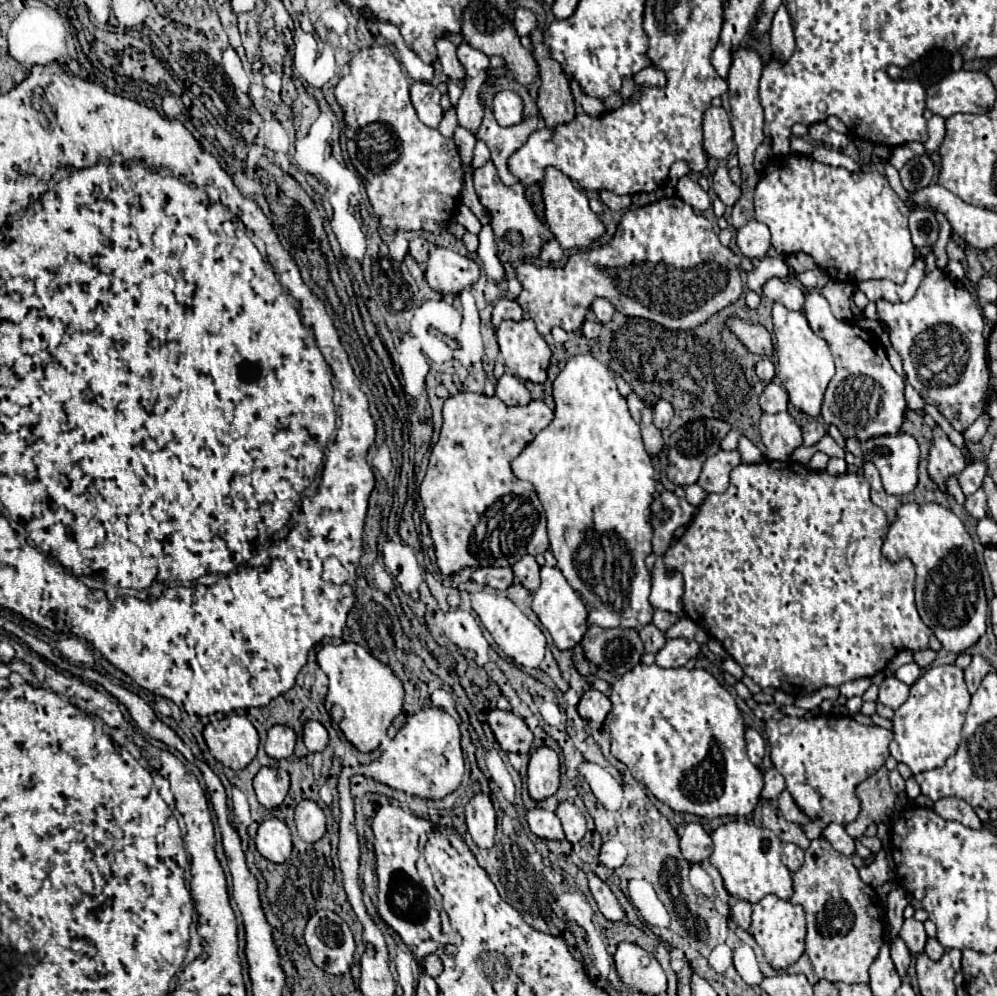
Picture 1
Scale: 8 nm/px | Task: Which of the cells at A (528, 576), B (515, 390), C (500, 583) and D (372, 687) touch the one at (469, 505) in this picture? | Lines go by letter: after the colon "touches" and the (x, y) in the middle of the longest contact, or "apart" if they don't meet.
A: touches (522, 557)
B: touches (509, 405)
C: touches (492, 566)
D: apart

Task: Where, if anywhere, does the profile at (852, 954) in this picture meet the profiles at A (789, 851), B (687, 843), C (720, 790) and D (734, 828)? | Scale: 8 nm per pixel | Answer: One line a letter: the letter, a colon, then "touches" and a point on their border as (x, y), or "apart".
A: touches (802, 863)
B: apart
C: apart
D: touches (792, 886)

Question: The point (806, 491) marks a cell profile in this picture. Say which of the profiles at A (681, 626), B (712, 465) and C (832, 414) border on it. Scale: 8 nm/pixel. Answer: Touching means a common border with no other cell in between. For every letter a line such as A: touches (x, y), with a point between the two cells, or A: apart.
A: touches (699, 624)
B: touches (729, 481)
C: apart

